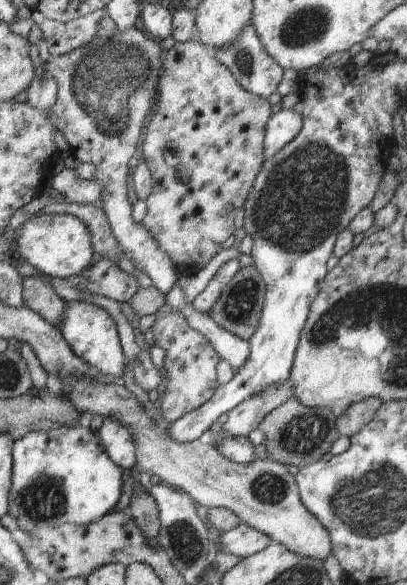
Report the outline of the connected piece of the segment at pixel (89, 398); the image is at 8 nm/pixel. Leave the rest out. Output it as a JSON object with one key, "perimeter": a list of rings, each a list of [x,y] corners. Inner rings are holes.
{"perimeter":[[[49,376],[47,378],[46,388],[50,393],[58,392],[58,394],[66,395],[69,398],[69,401],[71,403],[74,403],[74,406],[79,410],[80,414],[84,415],[85,417],[91,418],[91,416],[93,416],[94,414],[100,414],[100,416],[112,417],[121,420],[128,427],[128,430],[131,432],[133,443],[135,444],[135,457],[137,463],[136,465],[138,465],[141,468],[141,472],[150,472],[150,474],[152,475],[156,474],[156,476],[159,476],[161,478],[164,484],[171,485],[179,491],[184,491],[187,495],[190,495],[196,503],[201,504],[202,506],[207,506],[209,509],[211,509],[212,507],[226,507],[228,510],[234,512],[234,514],[236,514],[237,517],[239,517],[240,522],[249,524],[252,528],[255,528],[256,530],[263,532],[272,540],[275,540],[277,543],[283,544],[288,550],[295,552],[296,555],[300,555],[301,557],[306,558],[312,557],[323,562],[324,559],[326,559],[329,555],[332,554],[331,550],[333,548],[328,531],[323,527],[323,524],[311,512],[308,512],[308,509],[304,506],[304,504],[302,504],[299,495],[299,490],[295,481],[293,468],[285,464],[279,463],[278,461],[273,461],[270,458],[258,458],[254,460],[254,462],[249,462],[248,464],[238,464],[234,461],[228,460],[225,456],[222,456],[212,446],[212,444],[207,445],[206,443],[202,443],[201,439],[196,439],[185,443],[179,443],[178,441],[175,441],[168,434],[166,428],[163,428],[158,423],[155,425],[154,423],[152,423],[151,414],[147,412],[144,408],[142,408],[142,404],[140,404],[136,397],[132,395],[132,393],[130,393],[130,391],[128,391],[121,382],[102,383],[101,381],[91,381],[86,377],[79,377],[78,379],[75,379],[74,377],[57,377],[55,379],[54,377]]]}

